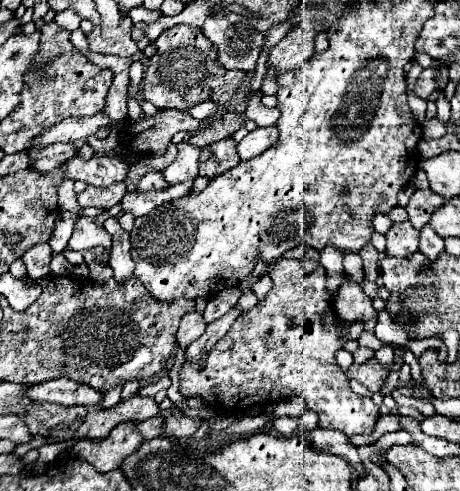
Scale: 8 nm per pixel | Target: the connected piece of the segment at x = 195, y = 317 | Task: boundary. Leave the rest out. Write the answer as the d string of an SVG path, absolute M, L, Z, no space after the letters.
M194 310L194 312L184 314L182 324L180 324L180 330L178 330L178 334L176 334L180 348L186 348L186 346L192 344L194 340L198 340L198 338L204 334L204 330L206 330L206 322L204 322L202 312L196 312L196 310Z

